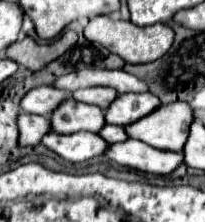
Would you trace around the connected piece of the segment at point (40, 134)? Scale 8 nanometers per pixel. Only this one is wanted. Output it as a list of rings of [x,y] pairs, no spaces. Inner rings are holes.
[[[23,113],[19,115],[19,145],[27,147],[27,145],[37,145],[41,143],[41,139],[49,133],[49,117],[43,115],[31,115],[31,113]]]

